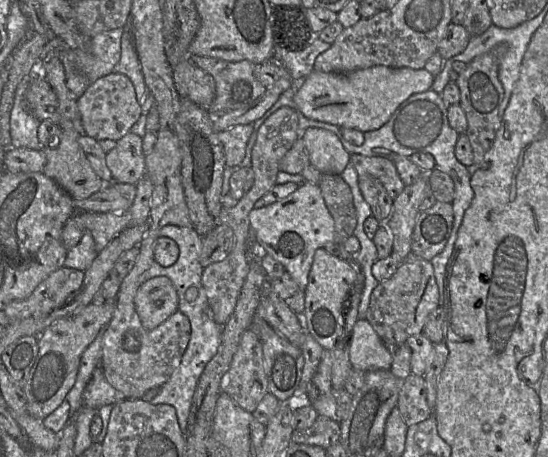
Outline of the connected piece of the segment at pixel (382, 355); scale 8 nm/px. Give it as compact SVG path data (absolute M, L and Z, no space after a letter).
M358 319L354 325L349 357L353 369L363 372L390 370L392 365L386 344L366 319Z

